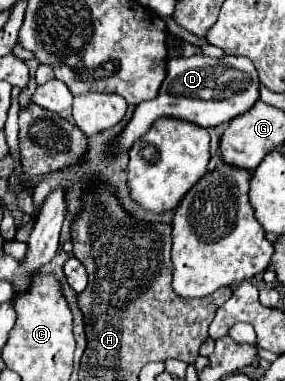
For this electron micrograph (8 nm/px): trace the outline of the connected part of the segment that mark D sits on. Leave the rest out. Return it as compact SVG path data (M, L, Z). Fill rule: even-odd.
M224 55L220 59L216 57L178 57L168 61L168 75L160 87L160 93L156 99L144 101L136 105L132 121L126 125L126 129L116 139L116 147L120 151L128 151L132 143L152 127L152 123L160 117L176 117L190 123L196 123L200 127L216 127L220 123L232 121L234 117L242 115L260 97L260 81L258 73L248 57L234 57Z

